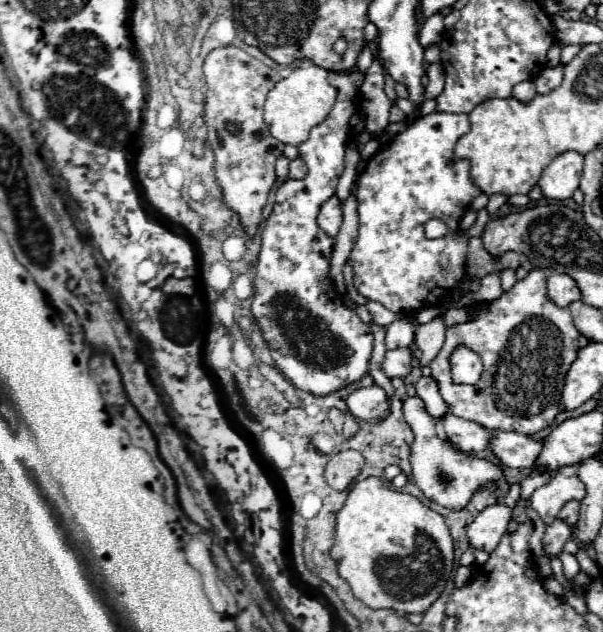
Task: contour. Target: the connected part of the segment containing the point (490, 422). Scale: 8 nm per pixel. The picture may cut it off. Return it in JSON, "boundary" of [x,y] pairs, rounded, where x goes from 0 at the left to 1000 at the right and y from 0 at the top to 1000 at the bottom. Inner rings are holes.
{"boundary":[[[884,427],[877,430],[874,440],[857,443],[857,449],[844,462],[834,462],[828,475],[804,481],[791,506],[741,519],[738,544],[725,560],[725,566],[711,576],[718,585],[715,595],[728,604],[728,620],[755,658],[774,661],[814,680],[851,680],[877,690],[910,674],[920,665],[920,658],[930,652],[930,620],[937,611],[937,595],[960,557],[957,535],[960,525],[950,516],[944,491],[927,487],[907,468],[907,434],[900,427]],[[758,547],[781,551],[801,570],[804,589],[798,592],[798,601],[784,611],[755,611],[748,604],[745,560],[751,560]]]}

